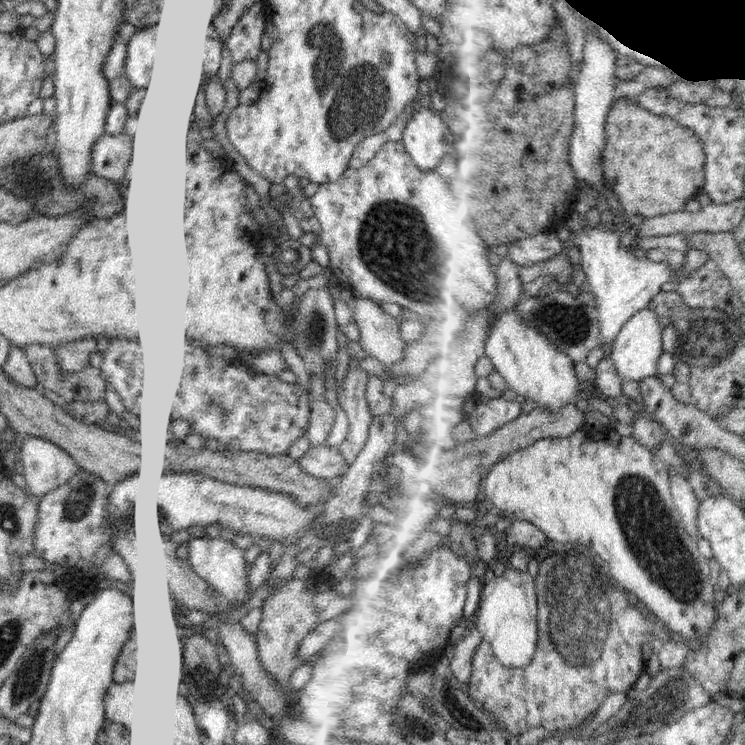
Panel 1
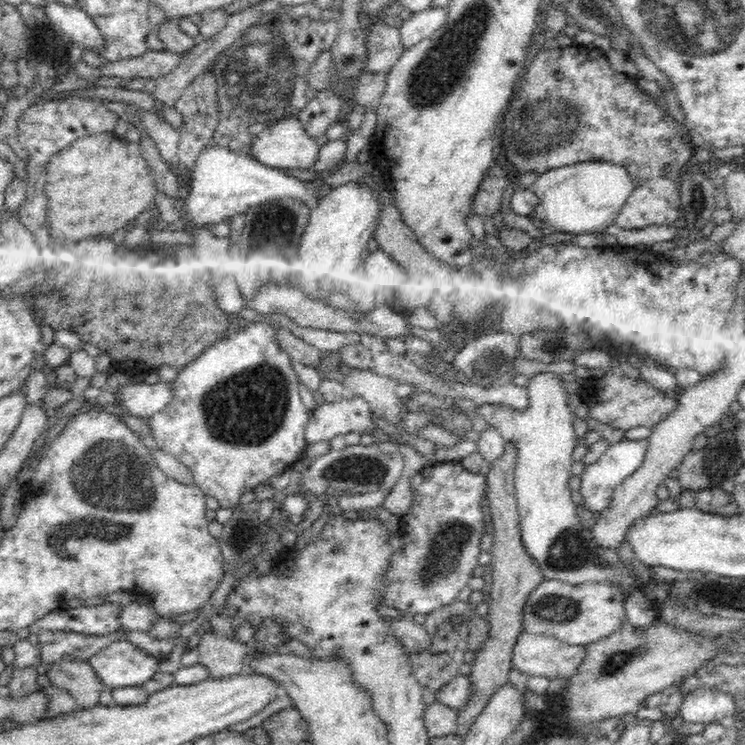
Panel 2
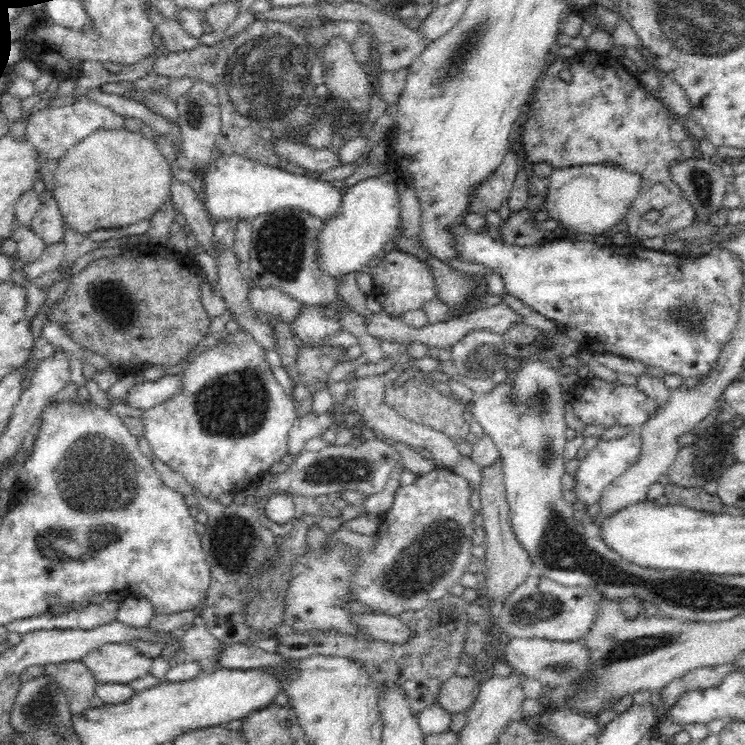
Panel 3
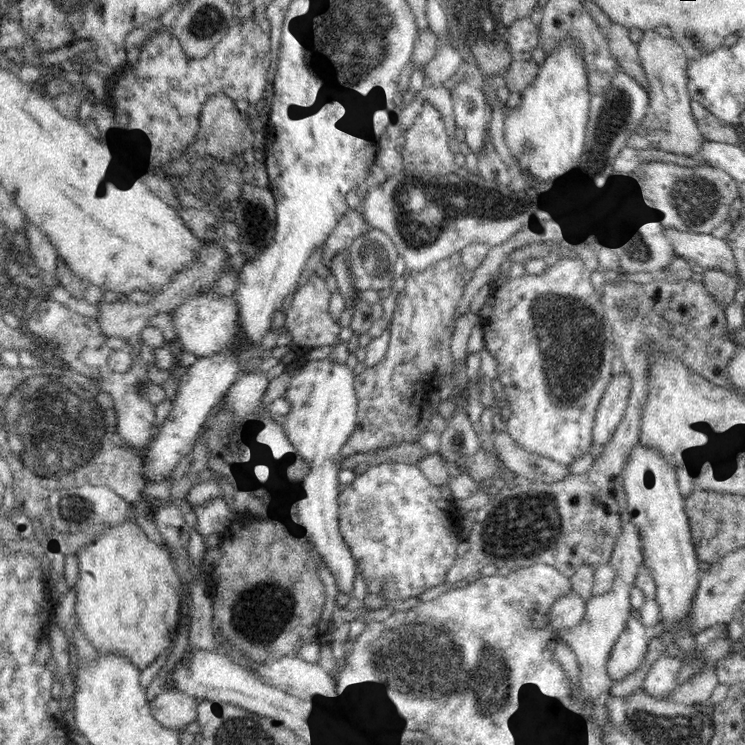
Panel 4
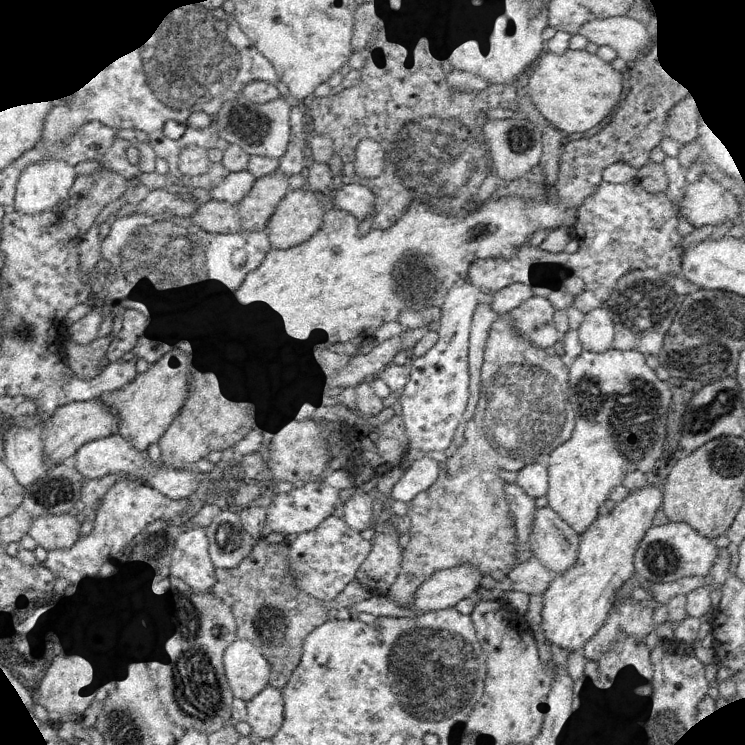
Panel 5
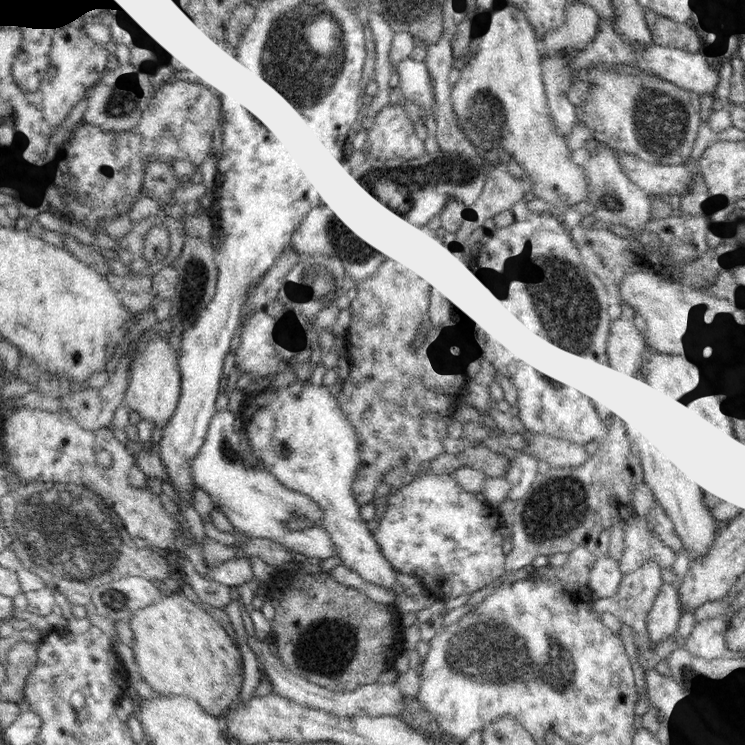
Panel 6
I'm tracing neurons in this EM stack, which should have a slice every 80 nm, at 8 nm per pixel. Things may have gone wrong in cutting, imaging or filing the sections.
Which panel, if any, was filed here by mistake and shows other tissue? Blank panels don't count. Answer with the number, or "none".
5

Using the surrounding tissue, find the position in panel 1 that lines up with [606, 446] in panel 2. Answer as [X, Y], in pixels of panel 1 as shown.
[256, 579]

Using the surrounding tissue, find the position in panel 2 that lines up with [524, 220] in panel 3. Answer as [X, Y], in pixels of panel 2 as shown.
[513, 219]

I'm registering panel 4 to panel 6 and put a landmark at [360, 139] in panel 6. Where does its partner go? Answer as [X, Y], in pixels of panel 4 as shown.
[396, 142]

